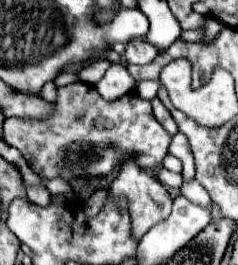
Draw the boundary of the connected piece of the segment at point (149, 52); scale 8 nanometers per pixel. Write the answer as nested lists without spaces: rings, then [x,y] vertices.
[[[131,40],[131,42],[127,44],[125,60],[127,60],[129,64],[149,64],[157,54],[159,54],[157,48],[153,48],[149,42]]]

